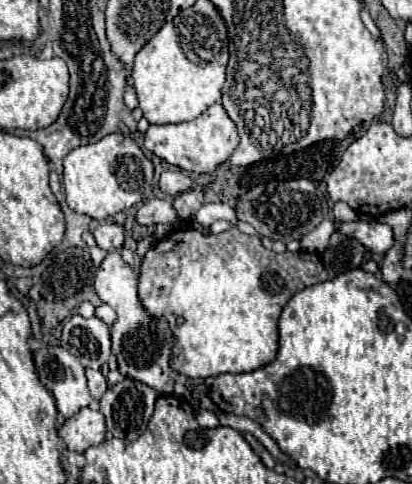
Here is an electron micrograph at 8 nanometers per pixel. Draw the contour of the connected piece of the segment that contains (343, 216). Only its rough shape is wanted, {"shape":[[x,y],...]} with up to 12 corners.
{"shape":[[345,202],[333,206],[337,220],[355,220],[355,211]]}

